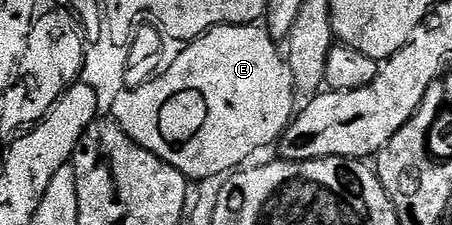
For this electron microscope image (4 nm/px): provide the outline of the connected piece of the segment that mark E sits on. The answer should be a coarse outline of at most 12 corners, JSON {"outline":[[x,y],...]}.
{"outline":[[216,25],[111,120],[193,182],[275,146],[292,76]]}

